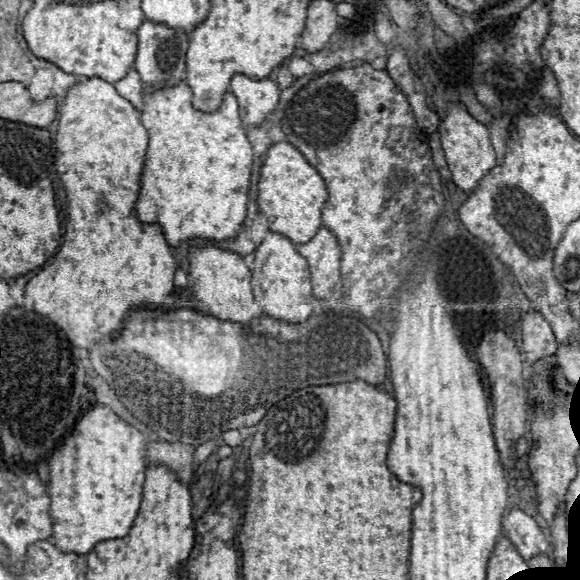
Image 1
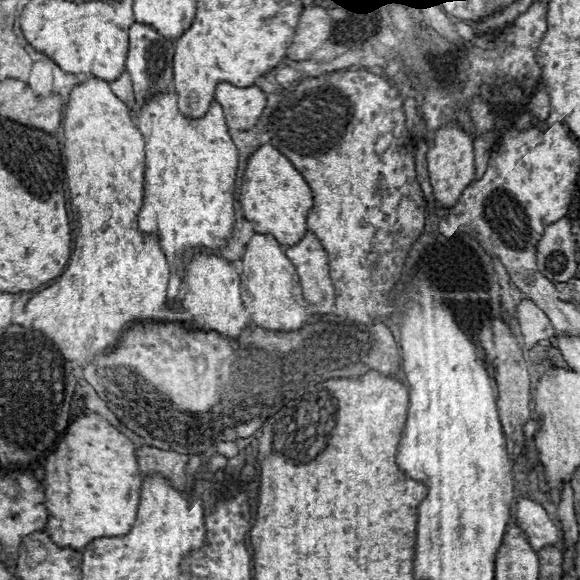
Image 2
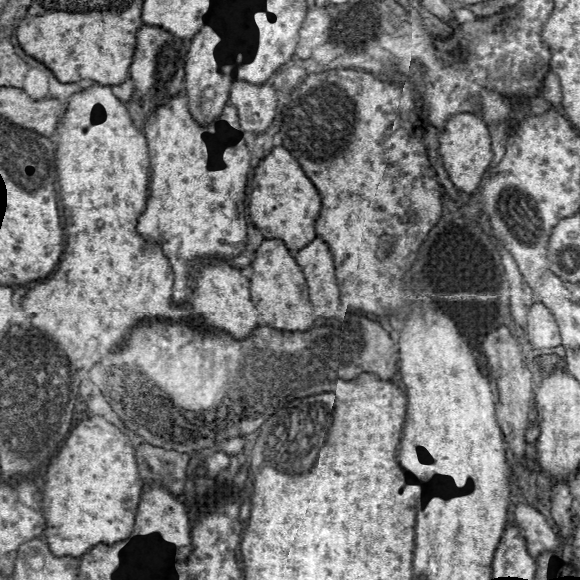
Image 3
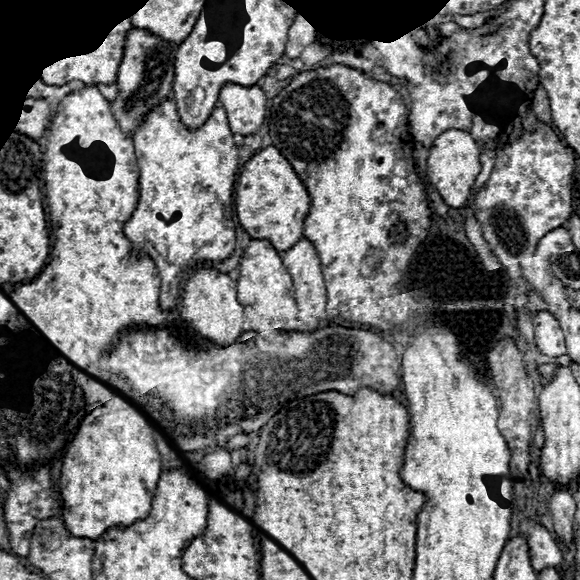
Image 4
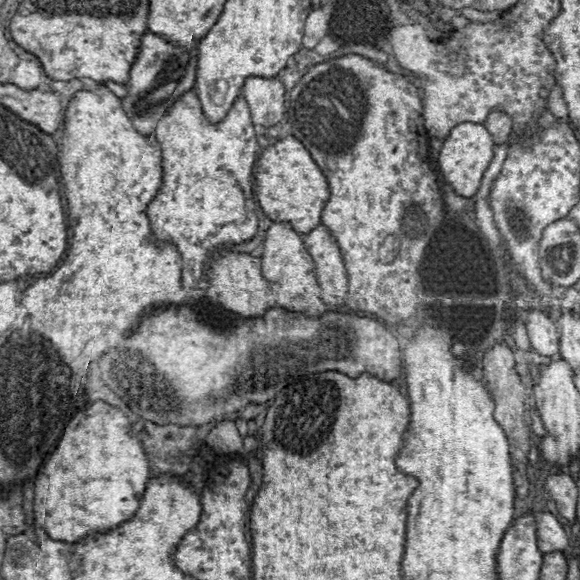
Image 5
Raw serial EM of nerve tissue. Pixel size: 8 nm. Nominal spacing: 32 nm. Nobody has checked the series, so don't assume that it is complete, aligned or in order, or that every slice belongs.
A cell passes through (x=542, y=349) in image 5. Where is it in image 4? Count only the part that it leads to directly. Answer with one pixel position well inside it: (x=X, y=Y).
(x=549, y=339)

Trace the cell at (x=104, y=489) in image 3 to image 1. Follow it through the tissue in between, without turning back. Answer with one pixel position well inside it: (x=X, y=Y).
(x=97, y=475)

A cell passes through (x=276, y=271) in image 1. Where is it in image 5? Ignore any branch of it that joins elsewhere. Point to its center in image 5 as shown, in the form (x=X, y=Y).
(x=287, y=266)

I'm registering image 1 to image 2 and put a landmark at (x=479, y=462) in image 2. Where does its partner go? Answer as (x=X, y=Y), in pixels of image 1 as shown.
(x=472, y=474)

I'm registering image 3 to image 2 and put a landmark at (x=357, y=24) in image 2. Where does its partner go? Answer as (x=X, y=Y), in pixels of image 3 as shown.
(x=355, y=26)

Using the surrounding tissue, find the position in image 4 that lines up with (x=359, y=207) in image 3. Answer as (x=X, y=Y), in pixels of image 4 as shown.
(x=348, y=206)

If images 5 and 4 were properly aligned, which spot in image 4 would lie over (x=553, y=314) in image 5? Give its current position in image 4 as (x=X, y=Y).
(x=563, y=316)

